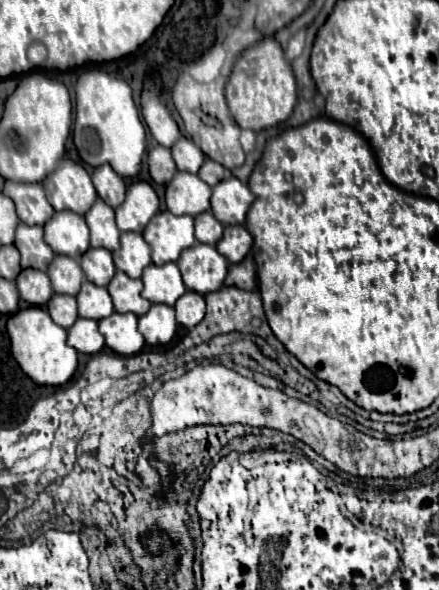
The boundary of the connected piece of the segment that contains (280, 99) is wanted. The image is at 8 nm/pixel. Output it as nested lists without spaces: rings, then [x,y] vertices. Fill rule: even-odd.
[[[269,36],[247,48],[233,66],[229,76],[229,84],[225,88],[225,98],[229,110],[243,130],[261,132],[265,128],[273,128],[289,118],[297,104],[297,84],[289,62],[279,46],[279,42]]]

